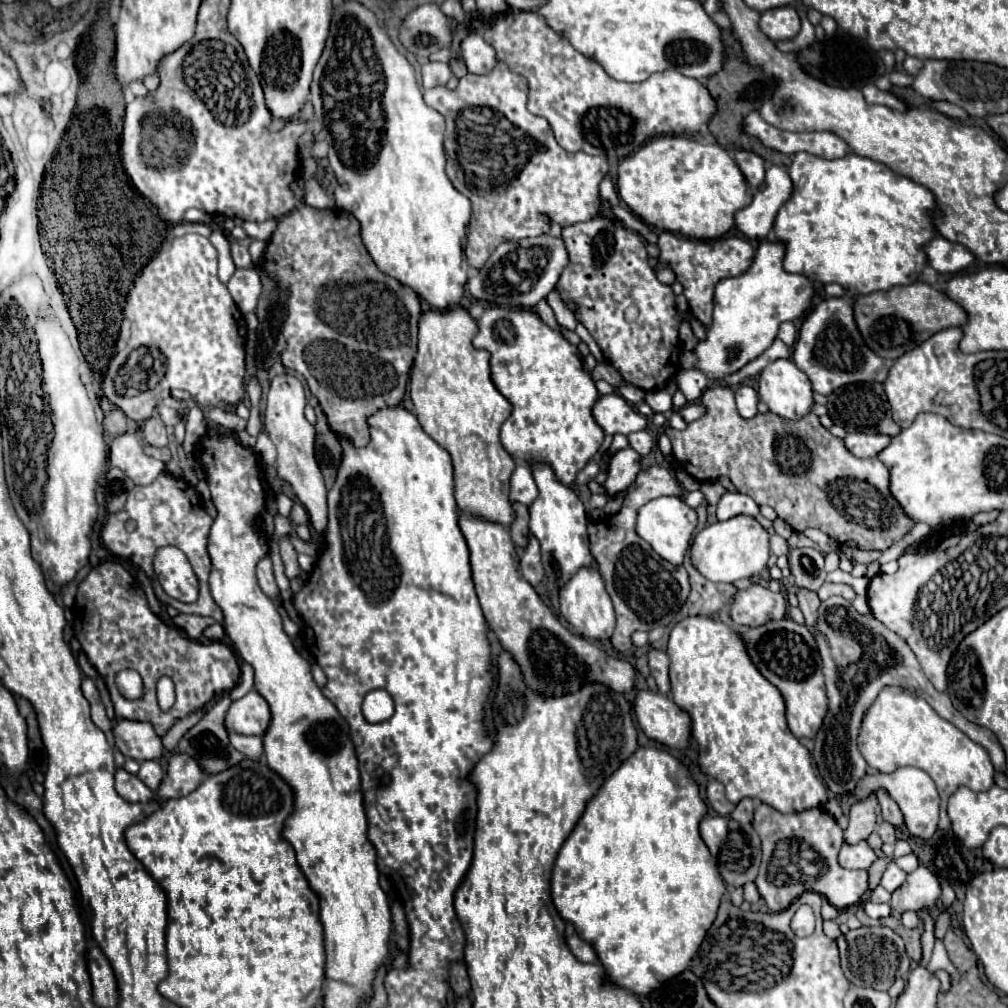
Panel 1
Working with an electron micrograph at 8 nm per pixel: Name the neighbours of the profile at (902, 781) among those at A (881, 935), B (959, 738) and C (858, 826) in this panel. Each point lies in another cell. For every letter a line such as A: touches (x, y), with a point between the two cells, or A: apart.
A: apart
B: touches (926, 773)
C: touches (864, 798)

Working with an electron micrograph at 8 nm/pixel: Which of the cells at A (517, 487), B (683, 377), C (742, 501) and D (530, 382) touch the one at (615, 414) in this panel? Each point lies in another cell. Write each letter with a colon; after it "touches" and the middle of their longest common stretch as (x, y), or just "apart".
A: apart
B: apart
C: apart
D: touches (594, 418)

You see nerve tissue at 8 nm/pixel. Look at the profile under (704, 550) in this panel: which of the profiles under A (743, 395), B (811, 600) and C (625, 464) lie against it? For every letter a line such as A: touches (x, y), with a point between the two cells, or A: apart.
A: apart
B: apart
C: apart

